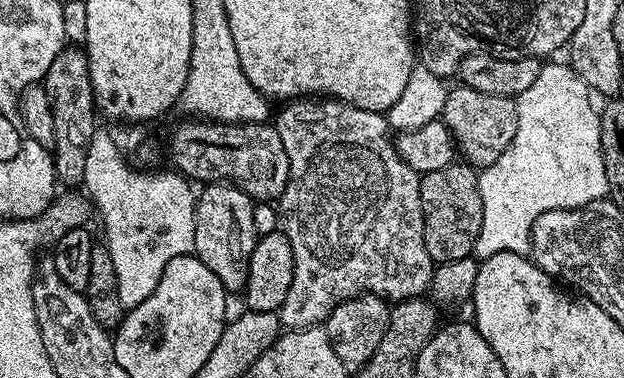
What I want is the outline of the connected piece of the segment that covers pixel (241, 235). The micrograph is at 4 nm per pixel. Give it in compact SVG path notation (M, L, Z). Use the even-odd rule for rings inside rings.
M214 181L196 199L196 237L193 254L197 255L225 285L227 292L241 292L250 272L250 254L256 242L254 230L255 200L233 183Z

